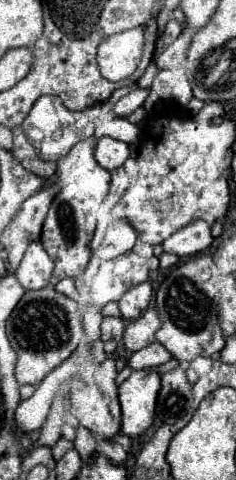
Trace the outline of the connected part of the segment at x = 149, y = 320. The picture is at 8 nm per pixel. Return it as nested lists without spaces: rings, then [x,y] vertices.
[[[146,309],[136,321],[132,321],[124,331],[124,345],[128,351],[138,351],[156,341],[156,331],[160,329],[160,315],[156,309]]]

